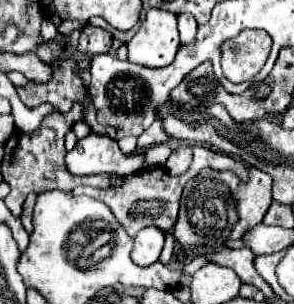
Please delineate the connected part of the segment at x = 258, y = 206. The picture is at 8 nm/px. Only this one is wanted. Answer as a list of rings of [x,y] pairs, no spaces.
[[[250,168],[250,182],[240,182],[236,174],[202,170],[184,186],[180,216],[174,226],[174,236],[184,250],[190,248],[224,248],[228,240],[242,238],[248,230],[258,226],[272,204],[270,174]]]

